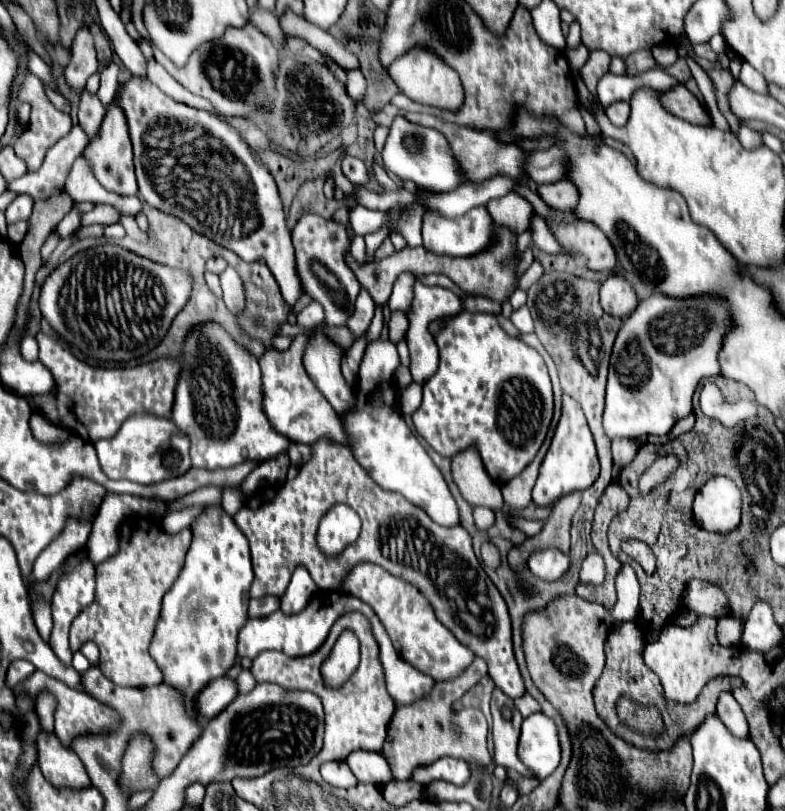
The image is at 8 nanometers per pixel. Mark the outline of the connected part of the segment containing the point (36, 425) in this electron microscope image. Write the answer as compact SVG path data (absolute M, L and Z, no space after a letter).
M32 414L32 416L30 416L30 428L32 428L34 437L44 444L63 442L71 435L67 430L54 428L54 426L48 424L46 420L42 420L42 416L38 416L38 414Z

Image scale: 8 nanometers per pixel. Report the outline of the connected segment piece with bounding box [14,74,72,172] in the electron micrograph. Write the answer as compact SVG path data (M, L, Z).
M28 74L28 76L26 76L26 82L24 82L24 86L20 88L18 96L20 96L22 102L28 102L28 104L32 106L32 112L30 112L28 130L14 142L14 152L18 154L18 158L22 158L22 160L26 162L28 172L34 172L34 170L38 170L38 168L42 166L42 162L44 162L44 158L46 158L46 152L48 152L60 138L64 138L64 136L70 132L72 120L70 120L68 114L60 112L60 110L48 100L42 82L40 82L34 74Z

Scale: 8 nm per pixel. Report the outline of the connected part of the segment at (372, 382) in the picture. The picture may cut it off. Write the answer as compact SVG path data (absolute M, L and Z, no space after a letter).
M376 340L364 352L360 364L360 390L366 386L374 386L372 392L362 394L358 398L358 412L354 416L346 416L344 428L350 432L350 440L354 440L354 456L366 468L370 478L388 492L402 494L408 502L422 508L436 524L444 528L460 526L458 506L440 474L436 464L430 460L426 450L414 438L402 414L396 406L396 390L394 390L394 370L400 366L400 358L396 346L390 340Z

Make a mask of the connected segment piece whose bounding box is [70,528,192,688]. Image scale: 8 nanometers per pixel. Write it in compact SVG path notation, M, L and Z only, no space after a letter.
M120 528L120 548L114 556L96 566L96 600L84 608L70 628L70 650L78 652L84 642L94 642L100 648L102 674L120 686L146 688L162 682L162 672L148 654L154 624L160 616L162 596L170 590L184 564L184 556L192 542L192 530L180 530L178 534L166 534L164 530L124 530Z

